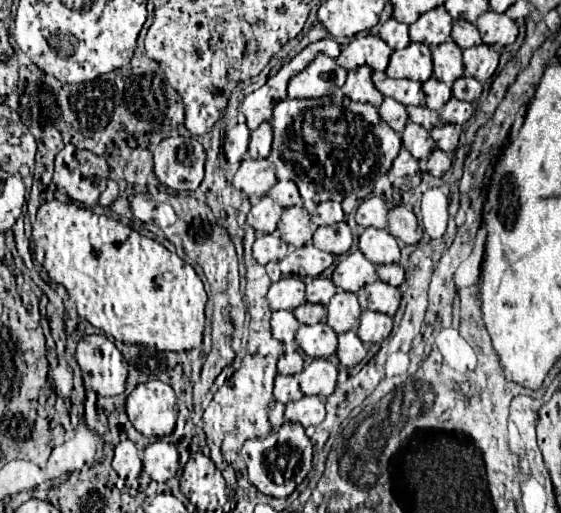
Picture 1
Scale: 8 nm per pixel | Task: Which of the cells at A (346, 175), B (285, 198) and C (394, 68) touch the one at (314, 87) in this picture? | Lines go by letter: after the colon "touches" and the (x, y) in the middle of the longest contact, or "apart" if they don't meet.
A: touches (313, 97)
B: apart
C: apart

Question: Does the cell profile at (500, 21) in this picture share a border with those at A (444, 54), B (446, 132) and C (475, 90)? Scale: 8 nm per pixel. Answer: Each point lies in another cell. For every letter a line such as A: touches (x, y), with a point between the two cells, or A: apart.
A: apart
B: apart
C: apart

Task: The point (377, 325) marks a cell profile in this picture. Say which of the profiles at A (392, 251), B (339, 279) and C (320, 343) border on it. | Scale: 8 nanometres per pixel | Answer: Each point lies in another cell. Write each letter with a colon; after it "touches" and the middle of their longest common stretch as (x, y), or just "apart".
A: apart
B: apart
C: apart

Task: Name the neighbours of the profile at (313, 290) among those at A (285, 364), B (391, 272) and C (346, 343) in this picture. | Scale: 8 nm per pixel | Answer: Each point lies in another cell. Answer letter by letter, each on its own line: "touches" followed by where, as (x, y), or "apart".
A: apart
B: apart
C: apart

